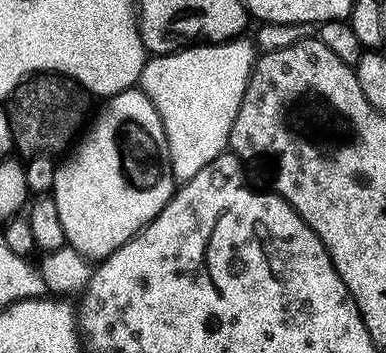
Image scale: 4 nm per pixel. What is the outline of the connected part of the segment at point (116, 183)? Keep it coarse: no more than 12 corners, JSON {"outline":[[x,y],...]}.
{"outline":[[106,102],[51,195],[93,264],[179,185],[157,109]]}

